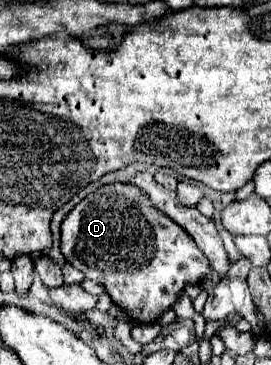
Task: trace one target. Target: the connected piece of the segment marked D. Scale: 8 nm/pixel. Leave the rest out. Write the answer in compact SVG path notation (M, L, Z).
M121 182L97 188L67 214L61 224L61 252L73 268L103 284L113 302L137 324L155 322L175 304L187 284L199 284L199 280L211 270L205 254L179 224L171 222L171 218L167 218L161 210L155 210L155 206L145 200L143 190Z

